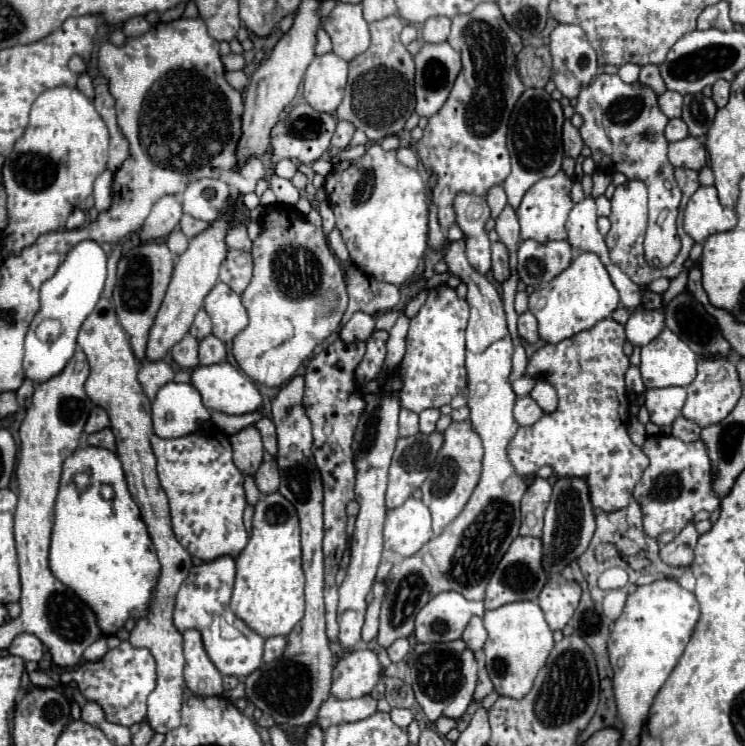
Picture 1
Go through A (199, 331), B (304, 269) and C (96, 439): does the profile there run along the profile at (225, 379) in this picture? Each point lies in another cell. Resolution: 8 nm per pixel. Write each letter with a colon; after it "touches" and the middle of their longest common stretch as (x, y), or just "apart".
A: apart
B: touches (245, 373)
C: apart

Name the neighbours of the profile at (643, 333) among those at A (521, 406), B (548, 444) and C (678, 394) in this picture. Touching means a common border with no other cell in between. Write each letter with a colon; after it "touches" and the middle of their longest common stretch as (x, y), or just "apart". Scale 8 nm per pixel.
A: apart
B: touches (624, 332)
C: apart

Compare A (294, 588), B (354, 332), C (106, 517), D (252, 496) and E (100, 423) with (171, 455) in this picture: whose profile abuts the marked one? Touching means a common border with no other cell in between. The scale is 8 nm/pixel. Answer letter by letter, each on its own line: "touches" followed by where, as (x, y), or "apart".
A: touches (243, 548)
B: apart
C: apart
D: touches (244, 492)
E: apart

